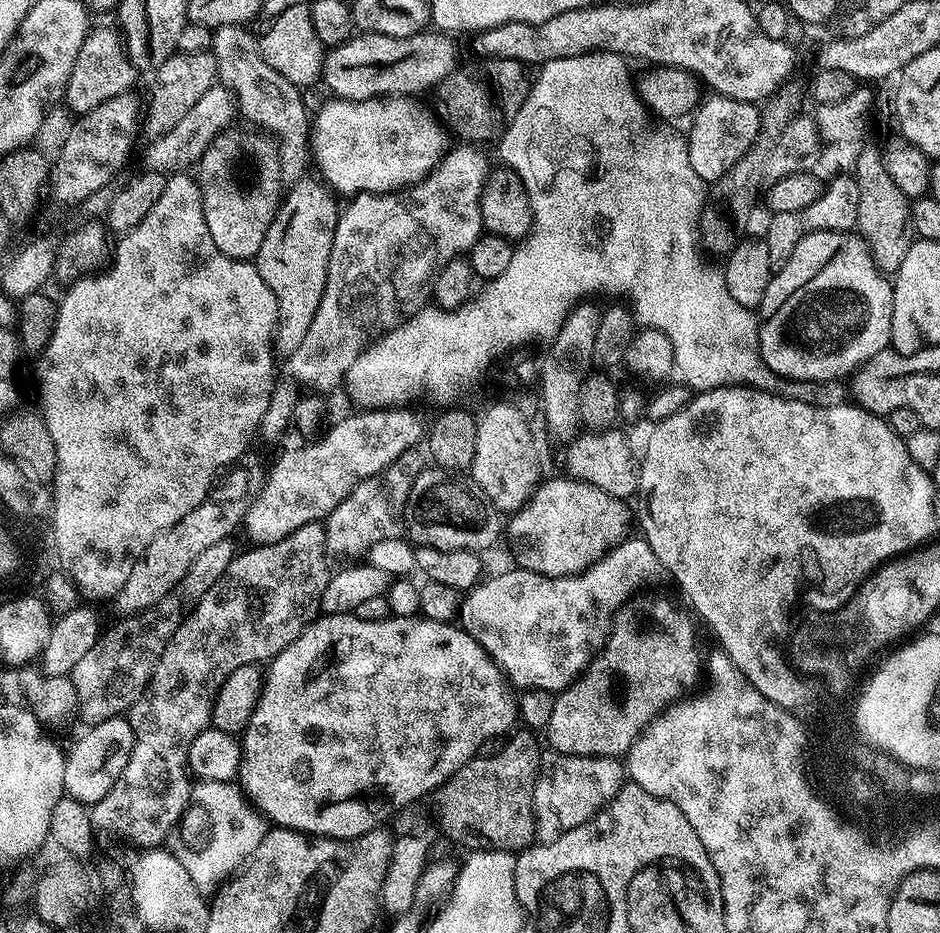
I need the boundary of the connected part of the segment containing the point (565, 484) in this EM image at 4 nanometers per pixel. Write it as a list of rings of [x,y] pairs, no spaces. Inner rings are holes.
[[[561,474],[557,480],[547,480],[548,479],[545,479],[543,482],[537,484],[536,491],[533,492],[527,502],[525,502],[518,511],[511,513],[511,515],[507,517],[506,540],[508,536],[508,544],[512,547],[512,549],[510,549],[510,555],[514,561],[515,567],[525,568],[528,572],[537,572],[543,576],[576,576],[579,572],[585,572],[594,562],[598,562],[615,546],[615,544],[621,544],[621,542],[629,535],[627,508],[629,505],[623,500],[619,500],[610,494],[606,494],[606,490],[598,490],[598,486],[590,486],[586,482],[571,479],[564,474]]]

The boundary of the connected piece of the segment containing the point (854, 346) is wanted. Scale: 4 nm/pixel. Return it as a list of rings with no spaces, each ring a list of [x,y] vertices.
[[[855,231],[850,232],[811,232],[794,246],[794,254],[782,265],[775,269],[771,282],[766,286],[766,294],[758,309],[760,322],[760,353],[768,369],[776,376],[784,376],[788,380],[840,380],[851,377],[856,369],[861,368],[874,354],[878,354],[892,343],[890,326],[892,325],[892,284],[889,277],[876,268],[871,250],[867,242]]]

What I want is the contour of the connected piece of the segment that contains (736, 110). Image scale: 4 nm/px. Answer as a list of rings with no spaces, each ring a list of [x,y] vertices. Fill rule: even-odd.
[[[715,94],[708,97],[697,107],[694,115],[691,117],[692,125],[686,131],[686,143],[688,153],[690,154],[690,166],[694,166],[694,174],[706,182],[711,182],[722,178],[732,166],[741,160],[751,149],[753,144],[760,137],[761,127],[761,109],[751,100],[735,100],[725,96]]]

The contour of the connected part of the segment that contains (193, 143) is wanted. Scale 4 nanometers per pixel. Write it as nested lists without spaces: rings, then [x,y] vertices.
[[[213,85],[210,90],[206,90],[206,94],[194,104],[193,109],[178,122],[177,126],[148,146],[150,148],[146,154],[145,167],[167,174],[186,170],[190,165],[193,167],[199,163],[202,154],[209,148],[210,142],[218,133],[223,132],[233,123],[232,118],[235,114],[236,116],[238,114],[238,100],[233,92],[227,85]]]

